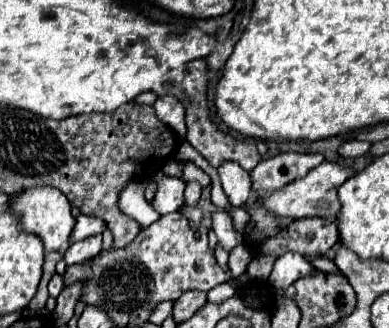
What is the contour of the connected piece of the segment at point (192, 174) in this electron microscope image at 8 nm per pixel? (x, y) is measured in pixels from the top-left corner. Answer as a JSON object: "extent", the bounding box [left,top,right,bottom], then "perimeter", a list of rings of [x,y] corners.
{"extent":[182,164,210,188],"perimeter":[[[186,164],[184,166],[184,176],[182,176],[186,182],[190,182],[190,180],[196,180],[196,182],[200,182],[200,186],[202,188],[208,188],[210,186],[210,178],[200,170],[200,168],[196,168],[194,164]]]}

